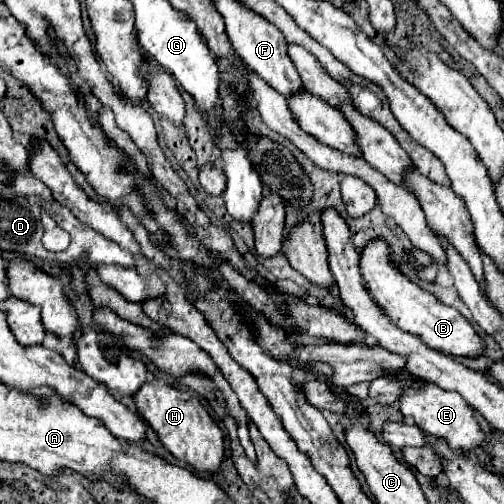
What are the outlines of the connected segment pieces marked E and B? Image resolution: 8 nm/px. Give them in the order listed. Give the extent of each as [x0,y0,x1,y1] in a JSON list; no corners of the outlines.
[[399,382,485,454],[359,244,485,358]]

